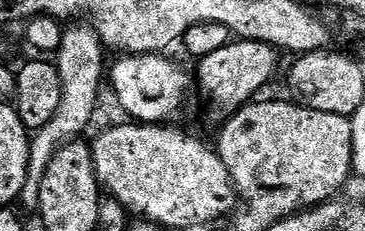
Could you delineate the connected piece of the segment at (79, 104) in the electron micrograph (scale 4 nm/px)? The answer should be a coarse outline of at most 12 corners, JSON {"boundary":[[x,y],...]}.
{"boundary":[[88,24],[60,35],[58,112],[31,135],[19,201],[40,204],[50,160],[100,102],[106,47]]}

